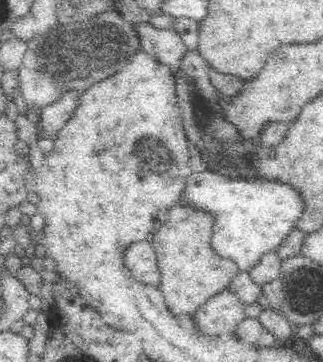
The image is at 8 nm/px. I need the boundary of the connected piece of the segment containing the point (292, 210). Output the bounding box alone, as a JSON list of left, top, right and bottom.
[183,172,307,271]

